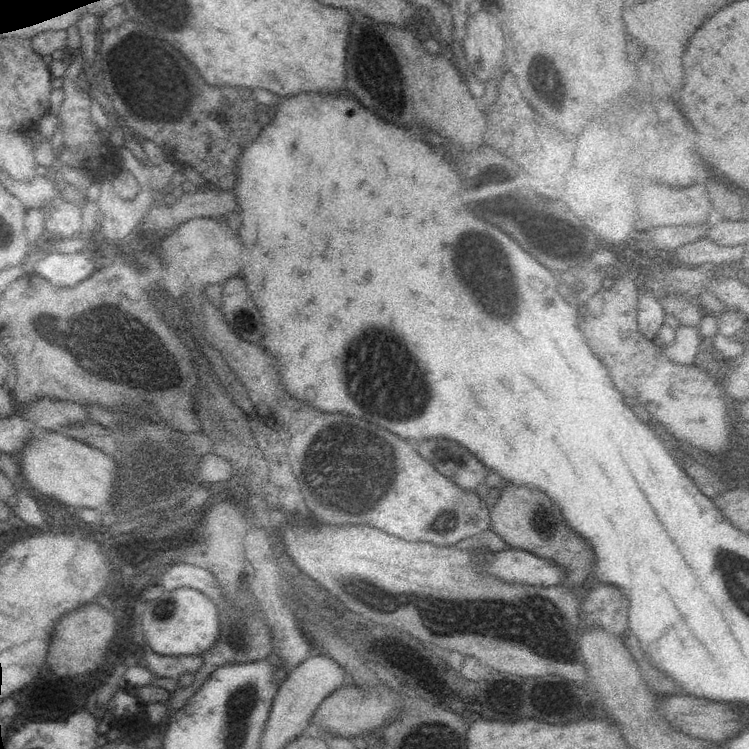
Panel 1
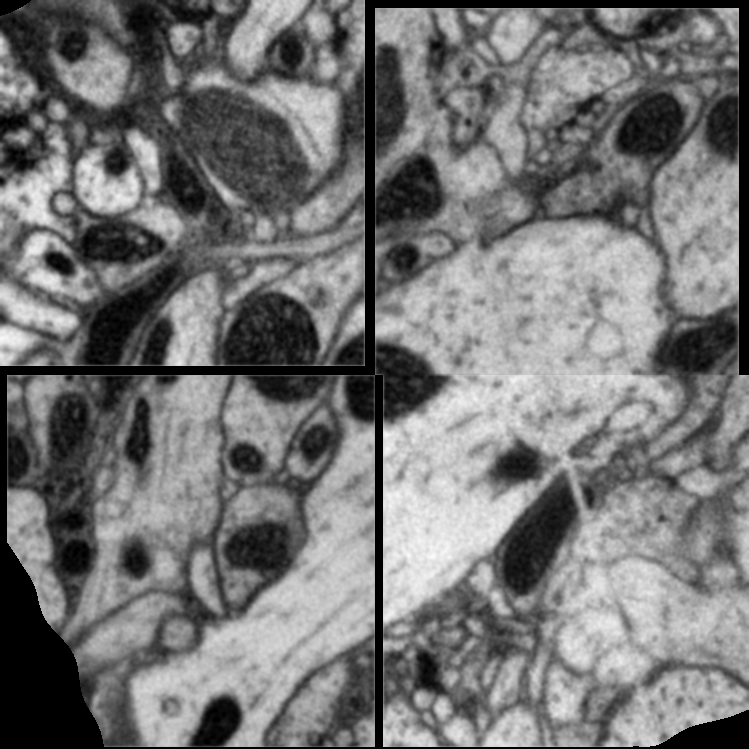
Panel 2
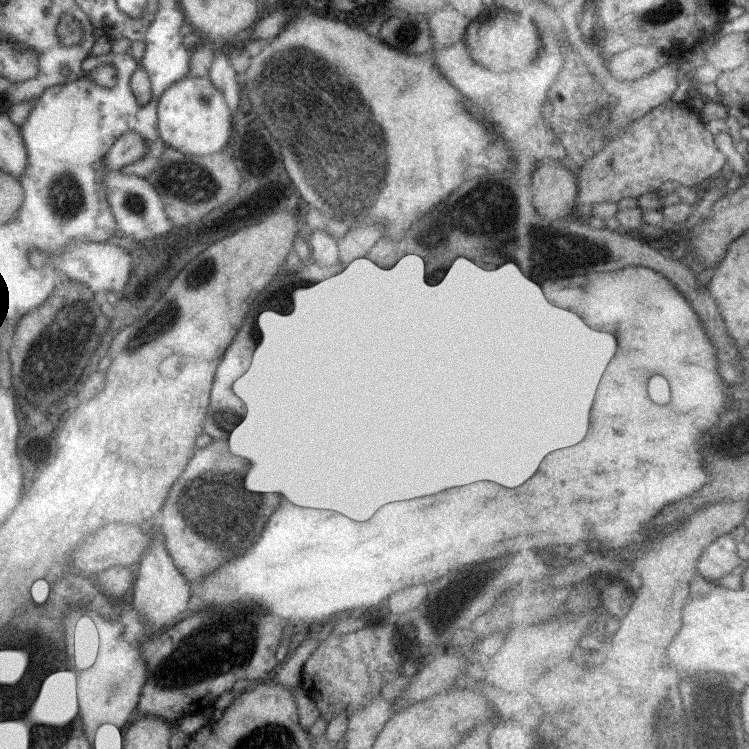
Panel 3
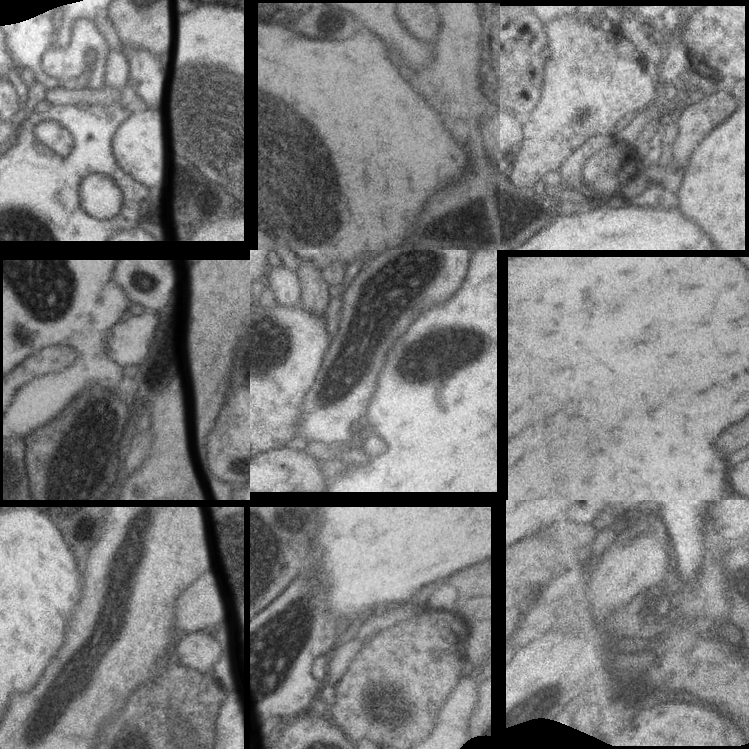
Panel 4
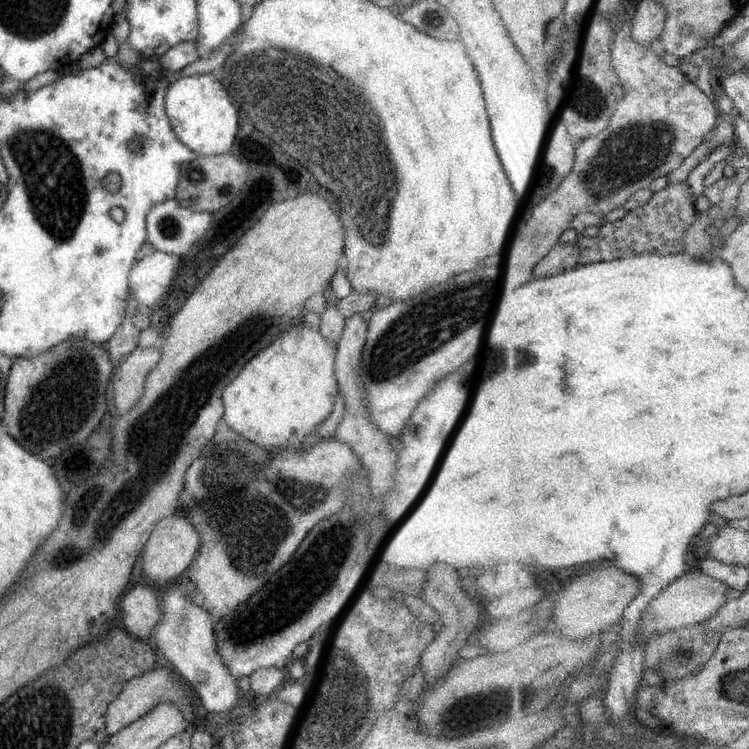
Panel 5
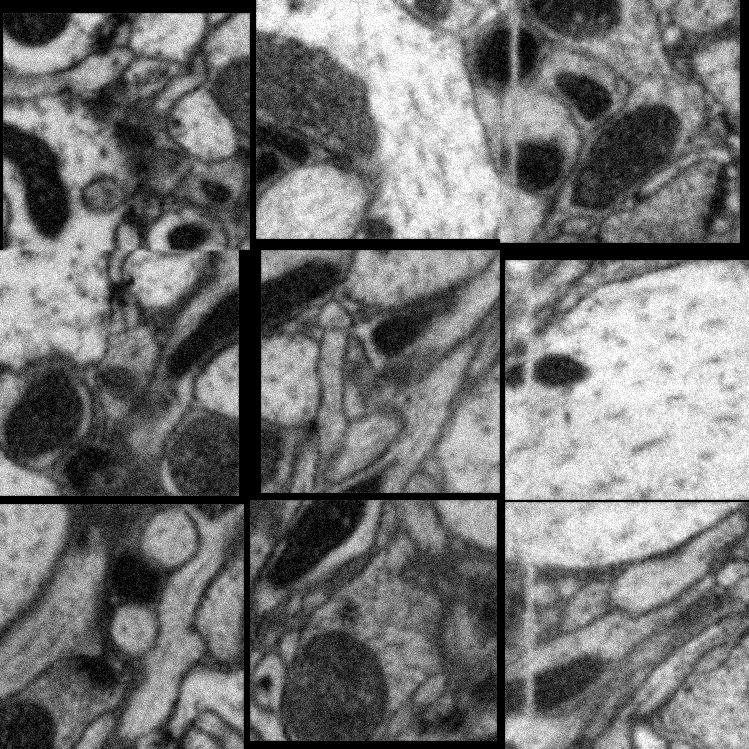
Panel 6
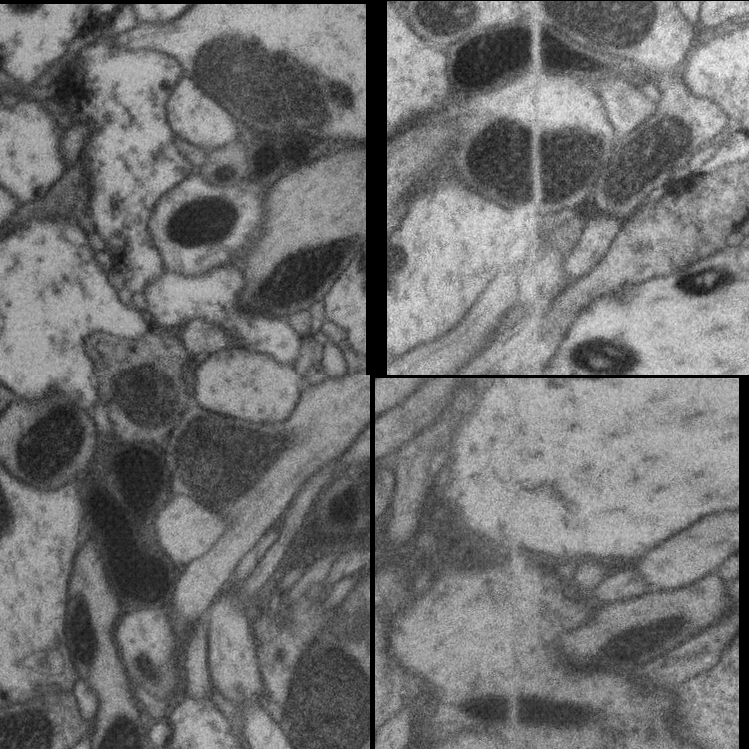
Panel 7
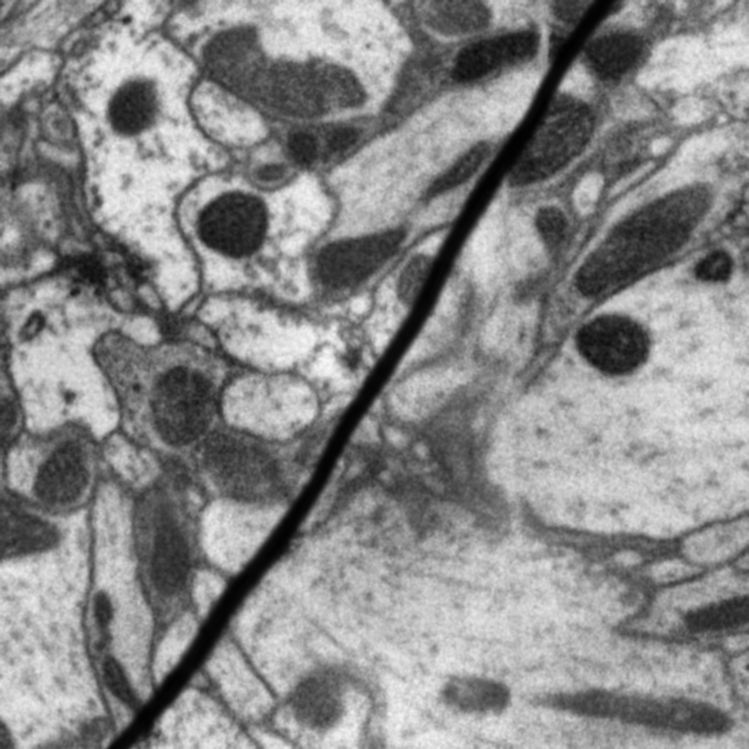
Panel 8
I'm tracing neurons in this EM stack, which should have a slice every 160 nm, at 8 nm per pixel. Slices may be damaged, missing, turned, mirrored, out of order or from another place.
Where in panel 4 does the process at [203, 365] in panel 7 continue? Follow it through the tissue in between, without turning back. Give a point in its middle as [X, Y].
[273, 350]

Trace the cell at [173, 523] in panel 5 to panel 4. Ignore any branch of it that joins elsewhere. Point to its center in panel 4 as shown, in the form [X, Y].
[212, 598]

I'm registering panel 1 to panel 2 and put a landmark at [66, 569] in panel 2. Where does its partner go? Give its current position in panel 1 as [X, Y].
[552, 701]

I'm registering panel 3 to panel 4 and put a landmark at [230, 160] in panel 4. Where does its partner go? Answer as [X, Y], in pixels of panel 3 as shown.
[305, 145]

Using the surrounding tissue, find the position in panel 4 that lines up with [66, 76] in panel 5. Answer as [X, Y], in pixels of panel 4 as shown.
[7, 144]

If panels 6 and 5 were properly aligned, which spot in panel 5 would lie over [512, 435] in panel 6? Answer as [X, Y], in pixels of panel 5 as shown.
[493, 419]

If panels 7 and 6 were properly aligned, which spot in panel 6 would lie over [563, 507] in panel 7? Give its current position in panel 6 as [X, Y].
[579, 506]

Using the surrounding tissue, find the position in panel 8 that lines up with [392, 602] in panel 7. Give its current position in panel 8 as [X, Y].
[389, 589]

